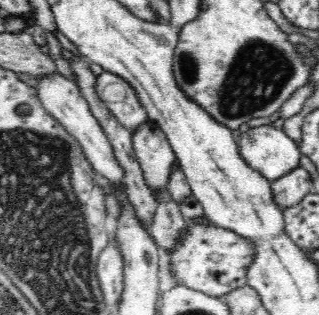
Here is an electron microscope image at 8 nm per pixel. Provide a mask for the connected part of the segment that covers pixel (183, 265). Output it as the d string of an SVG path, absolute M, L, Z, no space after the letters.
M188 221L185 234L177 240L169 252L169 271L177 284L187 285L209 296L221 297L232 290L247 285L247 268L255 258L251 239L235 232L210 224L195 224Z

